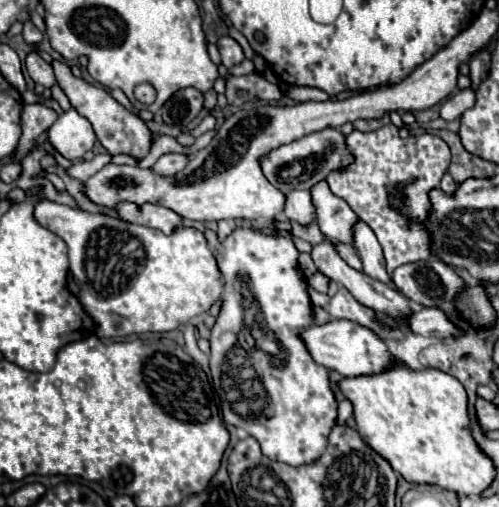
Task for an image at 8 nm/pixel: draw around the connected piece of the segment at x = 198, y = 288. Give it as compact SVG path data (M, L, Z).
M39 199L33 207L33 217L39 225L59 235L69 247L69 267L79 287L79 301L89 317L95 321L95 335L99 339L125 337L133 333L165 333L185 325L189 319L207 313L209 307L219 301L223 291L223 279L215 263L213 253L201 231L183 227L171 235L157 229L133 225L113 219L109 215L91 215L81 209L59 205L47 199Z

